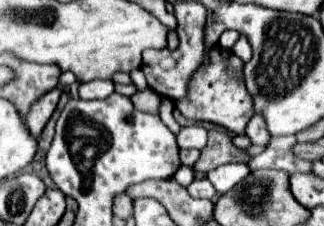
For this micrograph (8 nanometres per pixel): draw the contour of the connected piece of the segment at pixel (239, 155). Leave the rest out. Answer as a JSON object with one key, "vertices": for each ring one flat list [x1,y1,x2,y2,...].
{"vertices":[[208,130,208,144,200,152,198,162,194,164,194,170,198,172,210,172,218,168,220,164,228,162,248,162,250,154,236,148,232,144,232,136,220,130]]}

